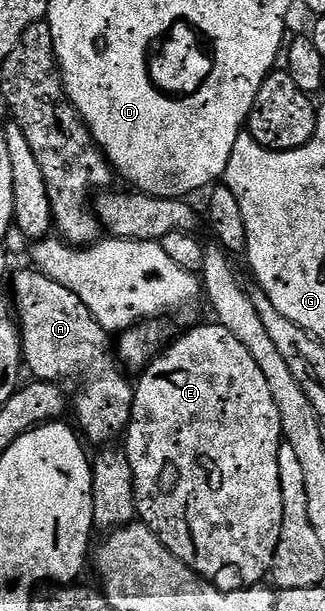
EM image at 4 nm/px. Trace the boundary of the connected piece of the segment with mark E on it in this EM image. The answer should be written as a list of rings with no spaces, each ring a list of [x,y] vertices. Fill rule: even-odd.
[[[210,324],[210,326],[197,326],[194,330],[187,331],[178,342],[173,342],[169,347],[168,346],[169,343],[152,359],[152,361],[150,361],[149,365],[146,366],[144,370],[140,371],[138,378],[141,379],[136,379],[135,389],[133,391],[133,411],[131,412],[128,431],[123,438],[123,449],[127,457],[129,457],[131,472],[133,473],[135,496],[137,497],[137,512],[140,521],[151,528],[153,535],[155,535],[155,537],[159,539],[184,566],[189,566],[194,572],[204,576],[206,579],[216,579],[215,576],[220,570],[233,569],[234,572],[242,578],[242,583],[264,583],[273,564],[273,551],[277,549],[277,545],[279,544],[281,525],[283,524],[283,492],[281,491],[281,485],[279,484],[279,448],[283,445],[283,435],[281,432],[281,421],[279,420],[279,408],[275,408],[275,399],[271,396],[271,388],[267,384],[263,372],[259,372],[259,364],[255,364],[255,359],[251,357],[251,352],[247,352],[247,348],[243,344],[239,344],[239,340],[235,340],[235,336],[231,336],[231,332],[227,332],[227,328],[223,328],[216,324]]]

